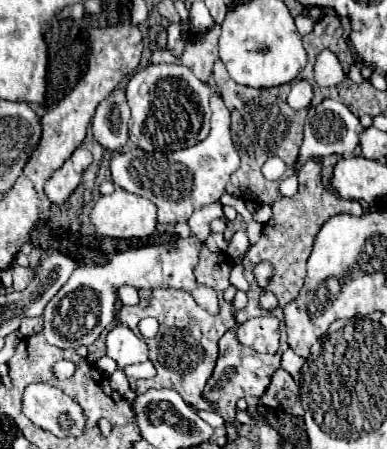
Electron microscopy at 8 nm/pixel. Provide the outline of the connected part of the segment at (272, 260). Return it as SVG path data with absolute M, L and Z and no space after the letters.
M308 159L302 165L302 169L298 171L298 183L300 183L300 189L298 189L298 193L294 197L282 197L282 199L278 199L272 205L272 217L264 225L262 237L258 239L256 245L252 245L252 249L246 255L246 259L242 261L244 275L246 275L248 283L250 283L250 291L248 291L248 305L242 311L236 311L236 327L242 325L244 321L252 319L252 317L264 315L264 311L258 305L258 297L260 297L262 289L260 289L260 285L254 279L254 267L260 261L268 261L274 267L274 275L272 275L272 279L270 279L266 289L274 291L276 297L280 299L278 309L274 309L274 317L278 317L282 321L284 319L282 307L298 297L298 291L300 291L300 287L304 283L306 261L310 257L314 239L316 239L320 227L324 225L324 221L328 221L334 215L340 215L340 213L348 213L348 215L362 215L364 213L358 201L342 199L336 191L330 191L322 183L322 163L320 161Z

